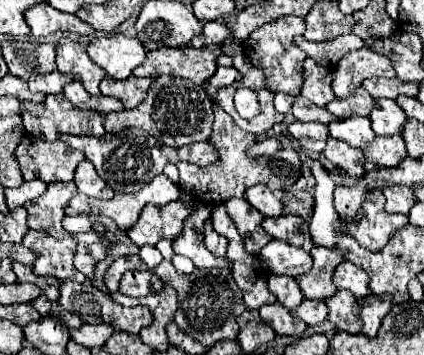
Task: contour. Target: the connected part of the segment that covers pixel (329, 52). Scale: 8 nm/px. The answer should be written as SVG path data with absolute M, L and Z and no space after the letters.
M355 33L341 35L341 37L337 37L337 39L323 41L323 43L313 43L313 41L307 41L305 37L297 37L295 43L297 43L311 59L315 59L319 65L325 65L325 67L335 67L349 51L363 47L363 41L361 41Z

